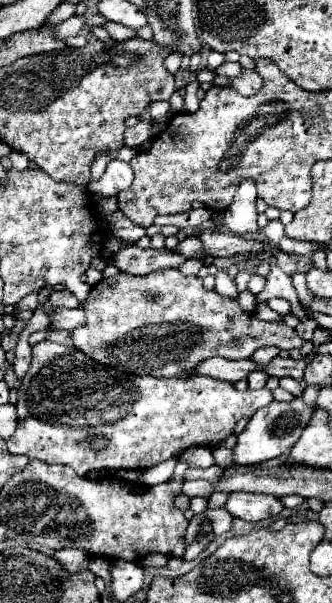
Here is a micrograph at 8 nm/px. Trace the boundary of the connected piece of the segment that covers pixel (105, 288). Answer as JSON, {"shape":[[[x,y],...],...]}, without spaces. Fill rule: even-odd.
{"shape":[[[161,269],[151,271],[147,275],[129,275],[129,273],[117,273],[115,277],[105,277],[99,281],[87,301],[83,303],[87,321],[85,325],[77,327],[73,331],[75,347],[81,349],[91,359],[99,361],[101,365],[109,365],[115,369],[123,369],[133,375],[153,375],[153,377],[189,377],[189,371],[197,367],[203,359],[209,359],[213,355],[225,357],[225,359],[249,359],[253,351],[261,347],[279,347],[285,351],[301,349],[303,339],[297,335],[297,331],[283,321],[261,321],[255,319],[253,313],[247,313],[239,307],[237,299],[229,299],[219,295],[217,291],[203,289],[203,283],[199,277],[185,277],[177,269]],[[153,295],[159,295],[159,299],[149,299]]]}

